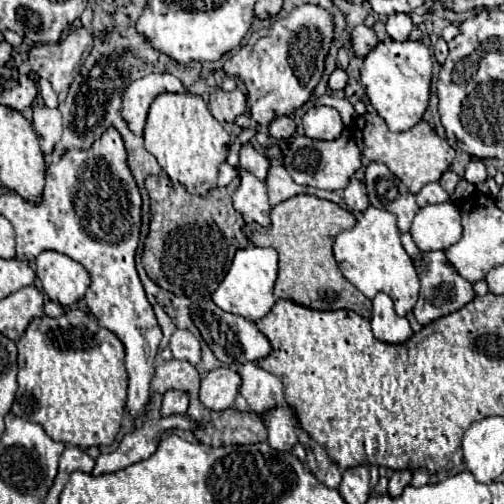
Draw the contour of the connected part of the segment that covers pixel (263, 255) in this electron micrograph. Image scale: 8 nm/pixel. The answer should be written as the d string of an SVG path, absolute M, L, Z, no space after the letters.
M247 245L245 249L239 249L235 253L235 259L231 263L231 269L227 271L223 283L213 293L213 301L223 311L241 315L249 321L257 321L265 317L271 307L275 305L273 285L277 279L277 251L271 247L255 247Z

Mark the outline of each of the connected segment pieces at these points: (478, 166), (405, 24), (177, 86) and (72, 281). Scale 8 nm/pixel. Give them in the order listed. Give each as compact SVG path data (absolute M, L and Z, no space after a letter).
M473 159L473 161L467 165L467 169L465 169L465 179L467 179L469 183L473 183L473 185L479 185L479 183L483 183L483 181L487 179L487 169L485 169L485 165L483 165L481 159Z
M395 13L395 15L389 15L387 19L387 33L391 39L395 41L405 41L409 37L409 33L413 31L413 21L407 13Z
M151 73L143 79L133 81L123 95L123 119L129 123L129 129L137 135L143 135L145 119L149 105L161 93L185 93L183 83L171 73Z
M43 251L37 257L37 277L49 299L61 305L79 301L91 285L87 269L57 251Z

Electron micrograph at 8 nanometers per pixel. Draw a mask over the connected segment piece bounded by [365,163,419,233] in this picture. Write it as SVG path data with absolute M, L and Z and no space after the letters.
M371 163L365 171L365 185L369 193L369 203L377 209L385 209L397 215L399 231L407 233L419 205L415 203L415 195L397 179L385 165Z

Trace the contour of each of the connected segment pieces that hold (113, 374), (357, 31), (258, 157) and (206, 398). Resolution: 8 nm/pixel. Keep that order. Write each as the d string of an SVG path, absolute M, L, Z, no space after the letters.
M81 311L59 319L43 315L29 323L17 349L19 393L11 413L39 423L53 441L79 449L115 441L127 401L127 371L125 347L109 329L97 327L97 319Z
M357 25L351 33L351 49L355 55L365 57L377 43L377 35L367 25Z
M243 145L241 147L241 167L249 173L253 173L259 181L265 181L267 171L269 171L269 159L265 155L261 155L259 151L255 151L251 145Z
M219 367L203 377L199 399L207 409L223 411L235 403L239 387L241 377L229 367Z

